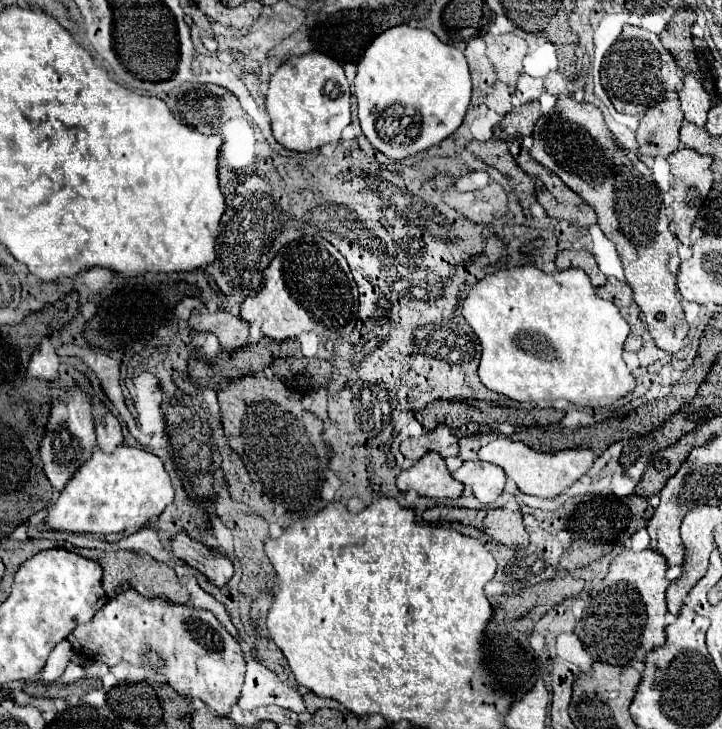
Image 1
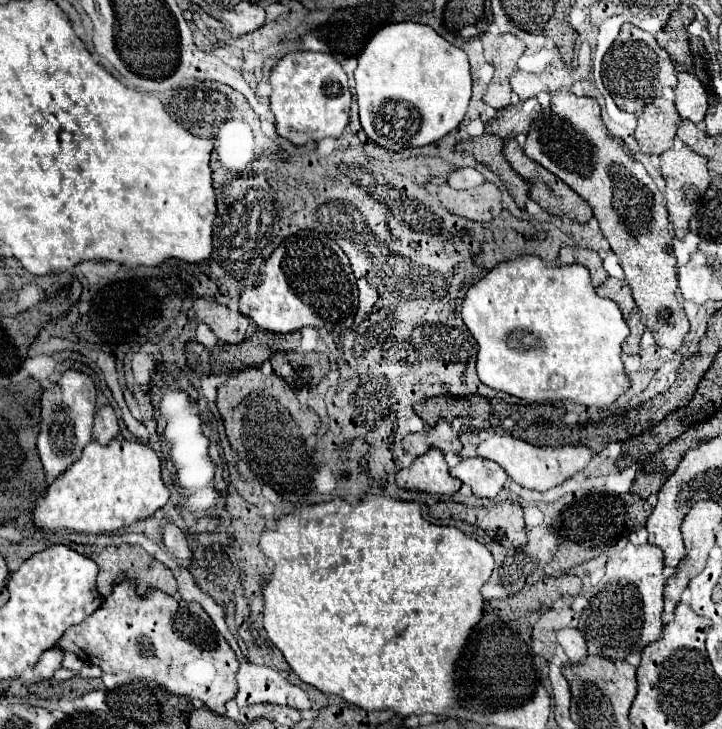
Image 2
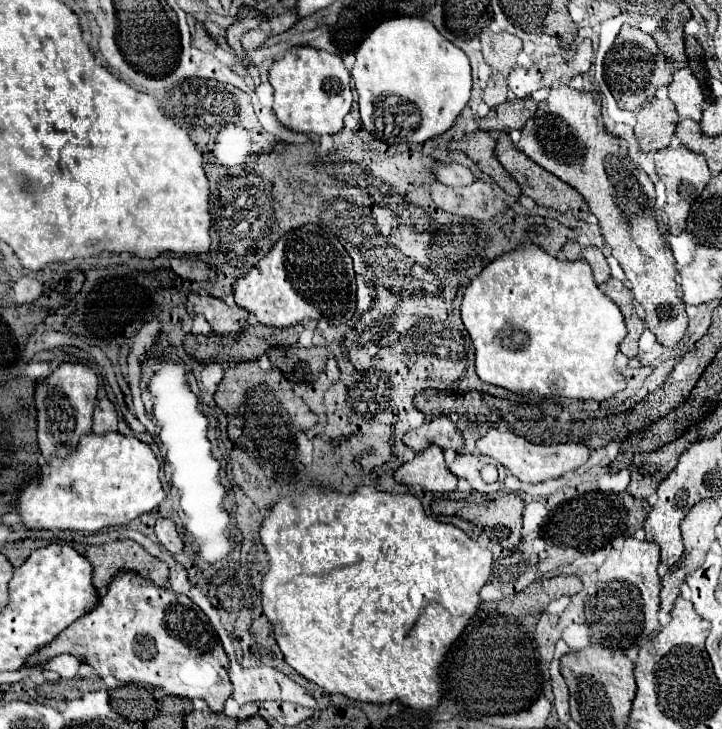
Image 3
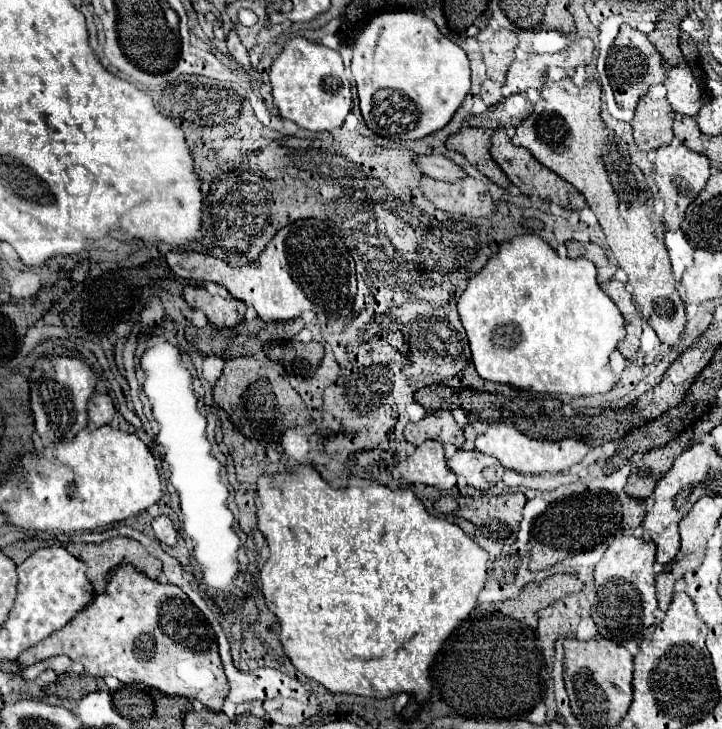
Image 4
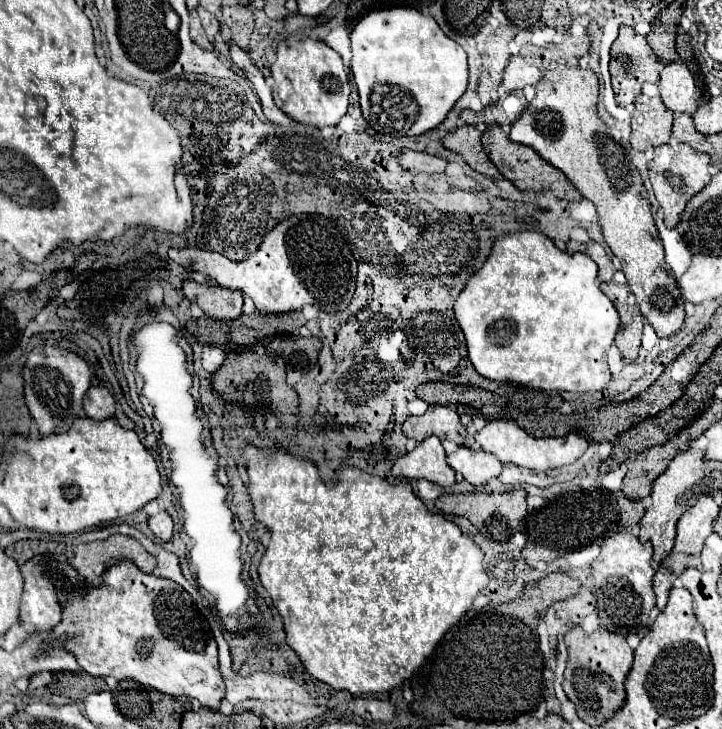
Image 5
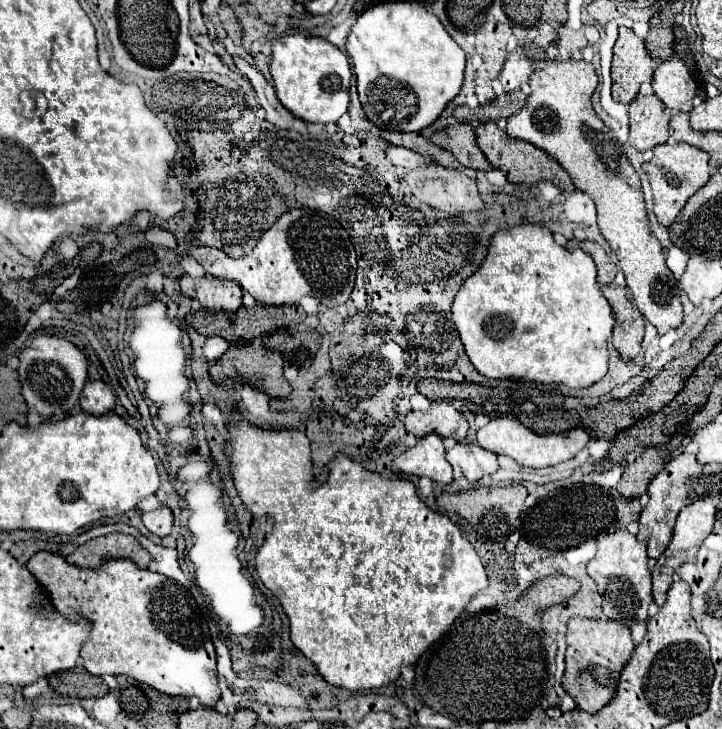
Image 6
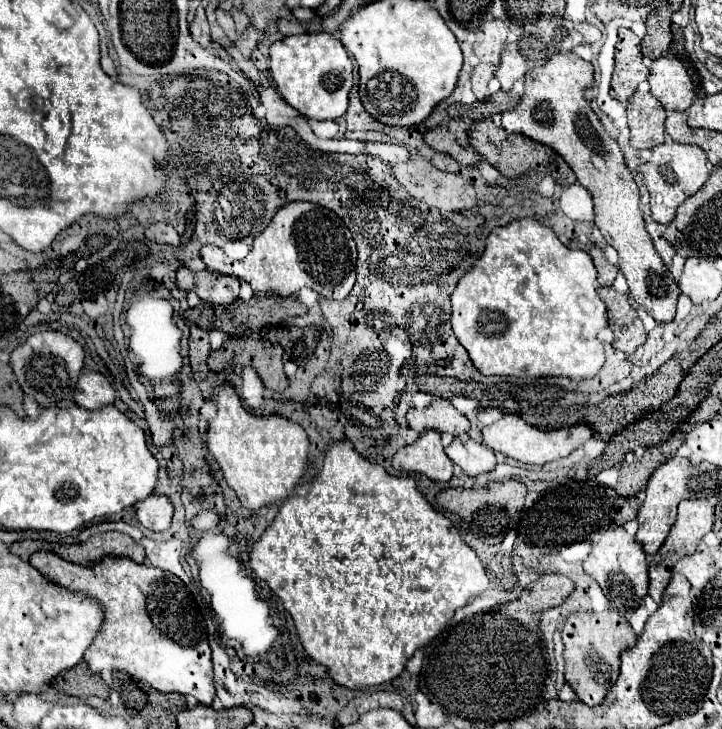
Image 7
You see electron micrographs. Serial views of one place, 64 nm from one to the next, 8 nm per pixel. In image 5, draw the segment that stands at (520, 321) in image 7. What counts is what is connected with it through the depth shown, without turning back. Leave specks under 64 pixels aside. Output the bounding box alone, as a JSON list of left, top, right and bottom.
[454,230,620,392]

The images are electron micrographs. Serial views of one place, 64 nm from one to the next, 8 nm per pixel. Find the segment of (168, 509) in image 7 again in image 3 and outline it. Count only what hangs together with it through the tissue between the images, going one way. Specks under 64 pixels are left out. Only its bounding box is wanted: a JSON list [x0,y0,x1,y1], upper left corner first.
[156,520,184,554]

